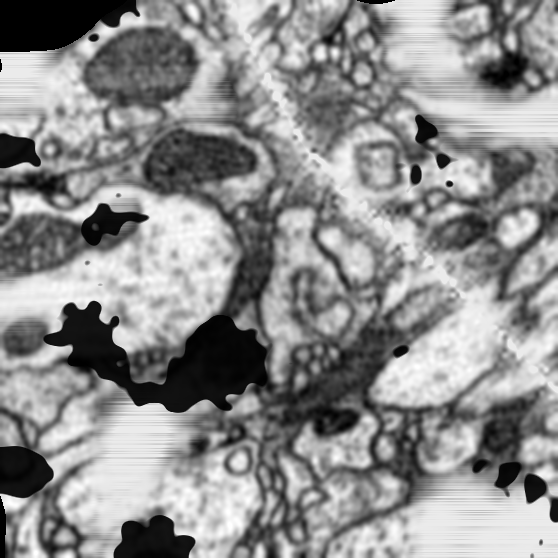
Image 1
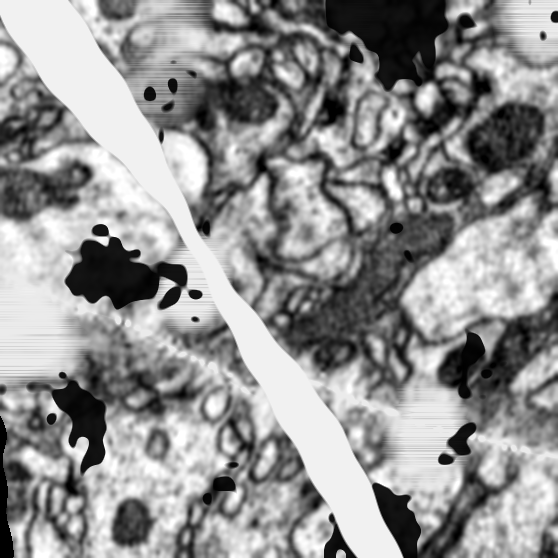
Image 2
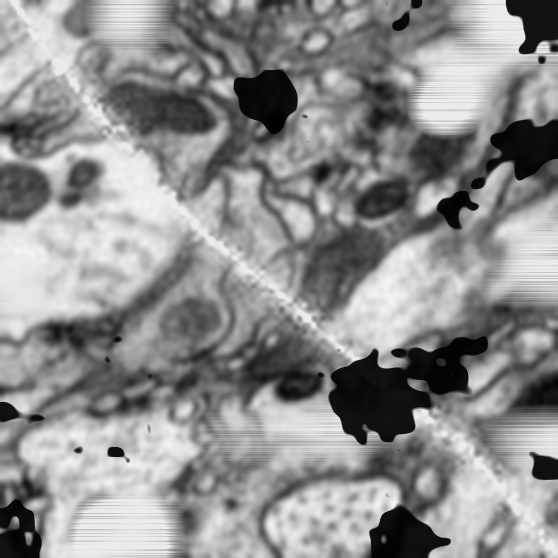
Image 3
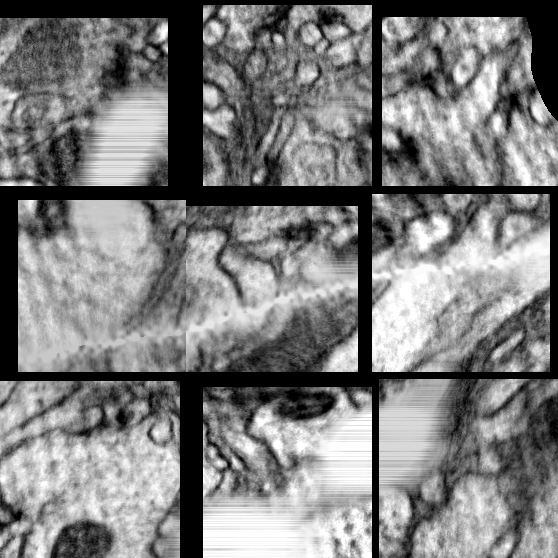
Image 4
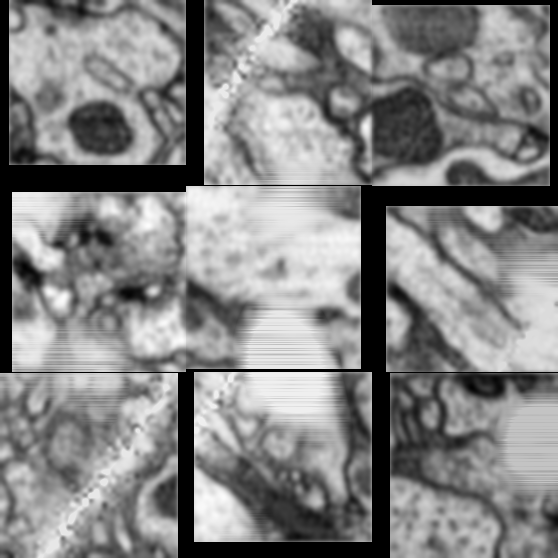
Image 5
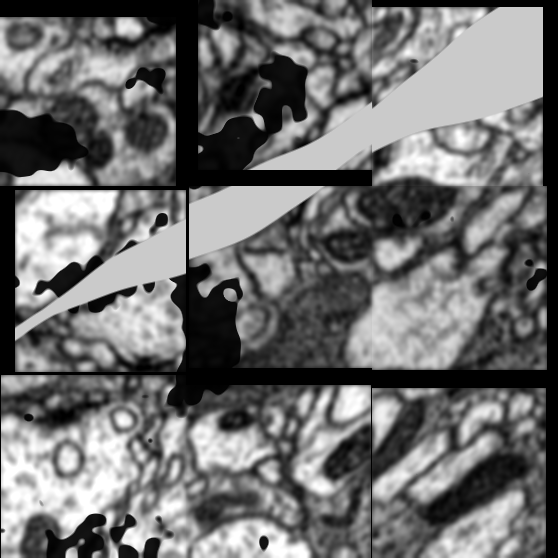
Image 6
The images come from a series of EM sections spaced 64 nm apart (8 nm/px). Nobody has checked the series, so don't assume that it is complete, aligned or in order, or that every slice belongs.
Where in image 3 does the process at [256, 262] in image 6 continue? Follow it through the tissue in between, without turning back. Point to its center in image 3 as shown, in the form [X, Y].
[297, 216]

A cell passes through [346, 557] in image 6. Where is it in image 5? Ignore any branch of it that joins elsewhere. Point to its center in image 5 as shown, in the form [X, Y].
[343, 103]

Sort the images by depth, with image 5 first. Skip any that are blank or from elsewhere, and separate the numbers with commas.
5, 1, 4, 3, 2, 6

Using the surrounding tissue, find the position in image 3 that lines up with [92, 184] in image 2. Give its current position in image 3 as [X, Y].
[93, 183]

